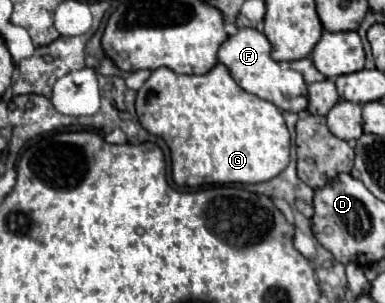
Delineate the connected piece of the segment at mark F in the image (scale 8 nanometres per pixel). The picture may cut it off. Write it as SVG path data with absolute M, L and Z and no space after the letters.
M239 28L237 34L229 36L219 52L217 60L229 68L233 74L233 80L245 90L251 92L263 100L273 102L279 110L289 110L289 112L301 112L307 108L307 88L305 80L297 70L291 70L275 60L271 60L271 44L263 36L263 32L255 28Z

